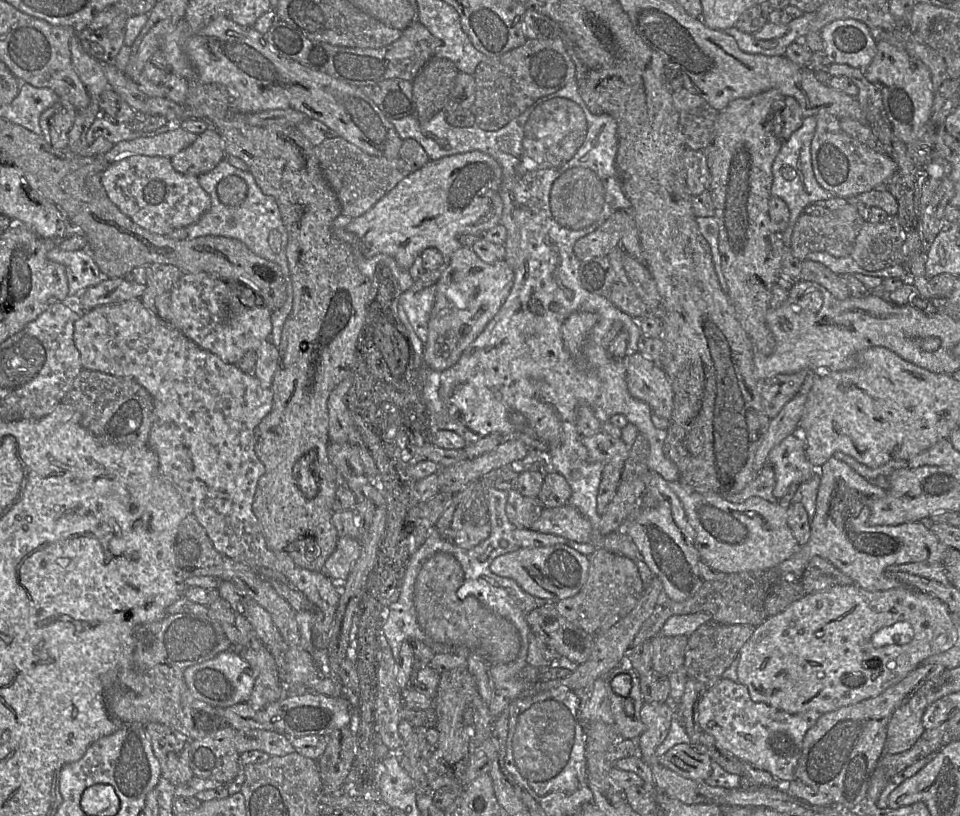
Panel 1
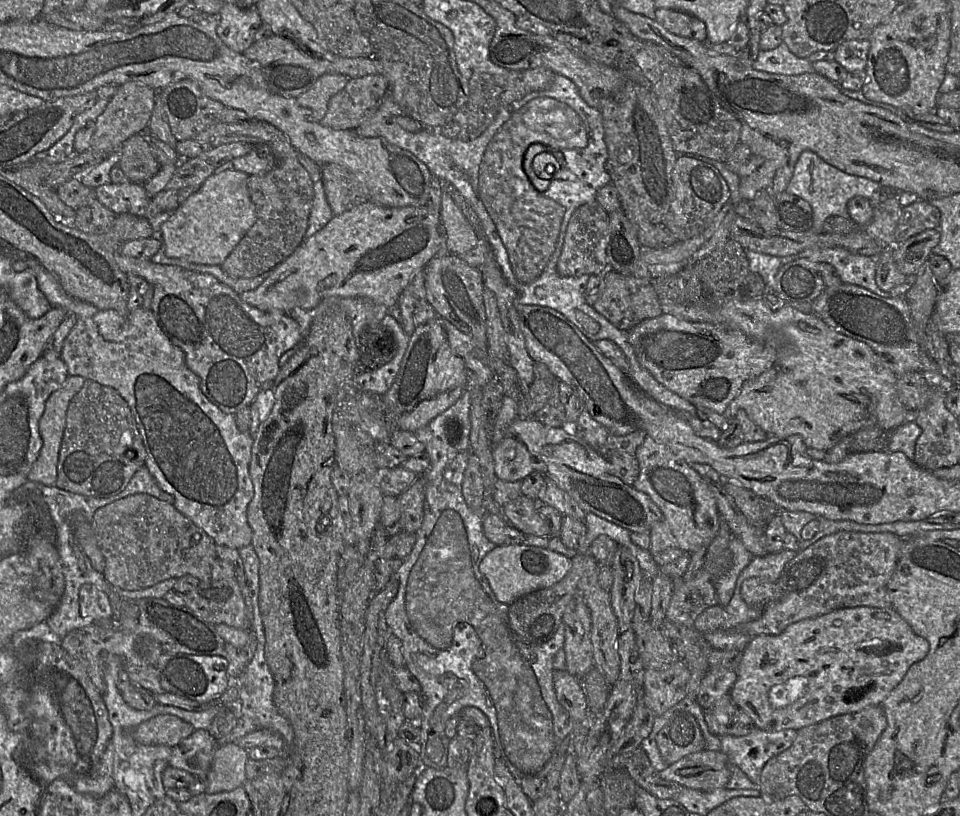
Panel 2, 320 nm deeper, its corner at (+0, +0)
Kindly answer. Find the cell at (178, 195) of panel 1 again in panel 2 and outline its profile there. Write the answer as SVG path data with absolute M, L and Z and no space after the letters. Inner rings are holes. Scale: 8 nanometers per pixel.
M127 182L124 184L105 184L95 189L95 195L98 201L106 208L110 209L116 215L133 214L152 219L151 203L152 198L147 195L143 183Z

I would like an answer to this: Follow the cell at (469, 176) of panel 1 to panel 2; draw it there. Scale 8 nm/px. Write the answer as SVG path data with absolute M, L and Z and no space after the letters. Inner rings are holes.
M367 201L335 215L321 230L305 239L287 258L278 264L256 289L240 294L249 305L265 312L289 314L295 308L313 309L330 297L370 299L391 309L413 275L435 257L441 244L440 214L422 207L388 208Z

